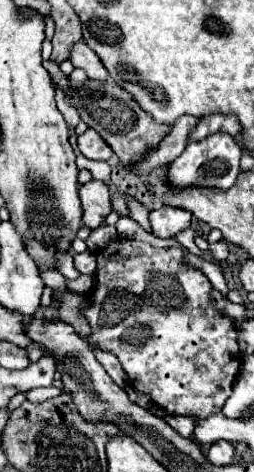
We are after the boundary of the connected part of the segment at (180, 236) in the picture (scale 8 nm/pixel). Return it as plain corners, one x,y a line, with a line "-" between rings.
188,228
178,233
174,238
179,241
184,247
186,247
191,254
201,257
203,255
203,251
200,250
194,243
196,236
196,231
192,228

